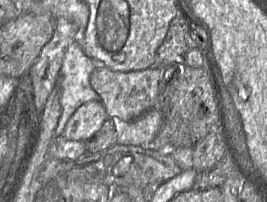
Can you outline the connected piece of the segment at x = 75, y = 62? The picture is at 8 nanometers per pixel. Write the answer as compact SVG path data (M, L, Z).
M74 40L65 51L59 73L61 115L55 128L55 137L62 136L67 121L82 104L100 100L90 85L90 74L96 67L83 50L80 40Z

